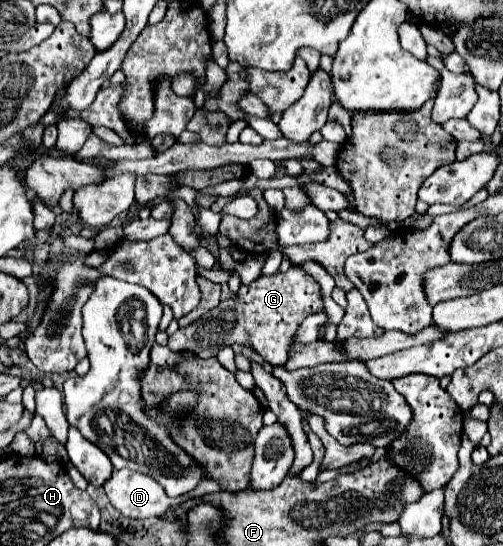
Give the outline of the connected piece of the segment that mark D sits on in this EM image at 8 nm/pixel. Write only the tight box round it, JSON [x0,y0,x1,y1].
[104,470,190,518]

